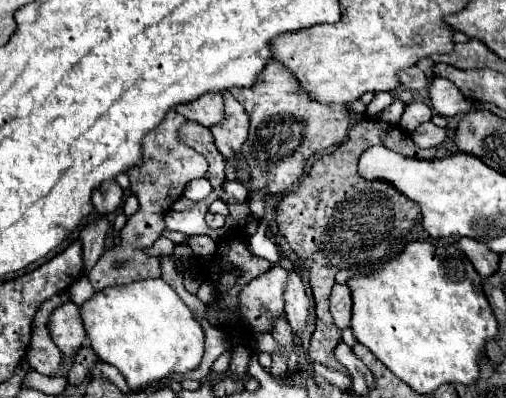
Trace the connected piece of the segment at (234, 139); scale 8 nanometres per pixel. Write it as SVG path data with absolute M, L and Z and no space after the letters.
M221 90L223 100L225 100L225 118L219 126L211 126L211 134L215 138L215 146L219 152L235 160L235 154L241 150L243 142L247 140L247 130L249 130L249 116L243 110L243 106L231 96L229 90Z

